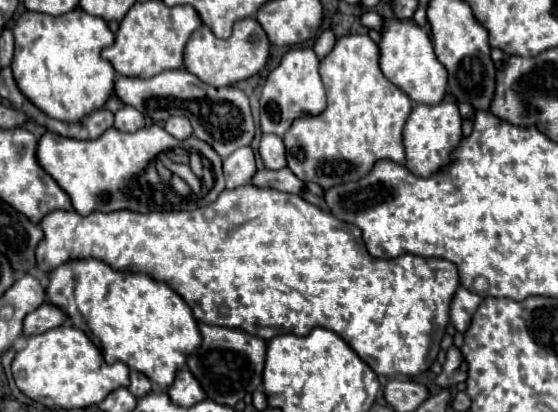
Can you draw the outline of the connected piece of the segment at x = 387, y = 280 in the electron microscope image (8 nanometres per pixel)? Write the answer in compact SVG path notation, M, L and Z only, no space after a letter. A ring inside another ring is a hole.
M251 183L225 189L217 201L195 211L95 211L87 217L75 211L53 211L41 221L41 229L45 237L37 247L37 265L43 273L73 257L95 257L113 269L147 273L167 283L185 299L193 317L209 325L243 329L265 341L279 333L307 337L315 327L335 331L377 375L385 377L415 377L429 371L441 351L451 299L459 287L455 263L411 253L395 259L375 259L367 253L357 225L335 219L299 195L259 189ZM219 305L227 305L229 313L223 315Z

